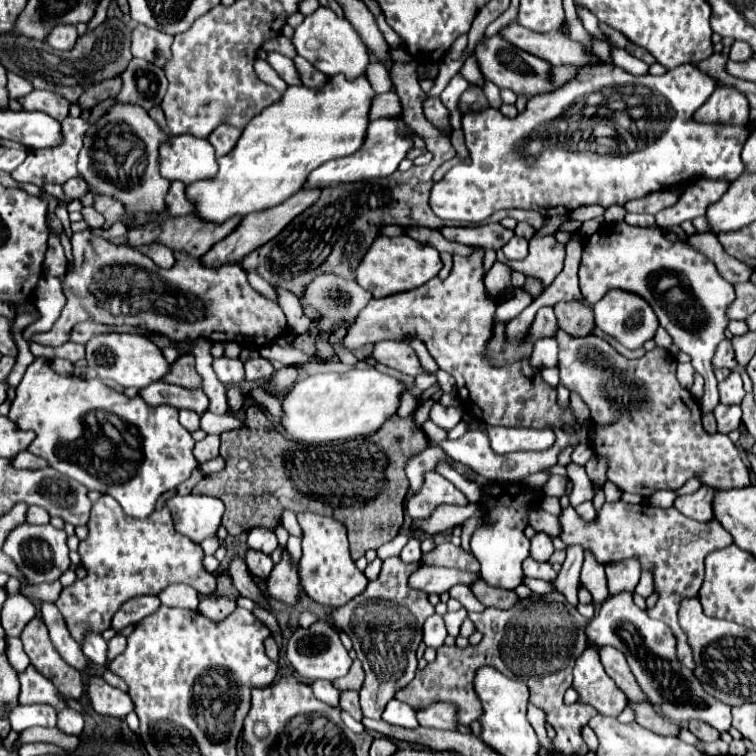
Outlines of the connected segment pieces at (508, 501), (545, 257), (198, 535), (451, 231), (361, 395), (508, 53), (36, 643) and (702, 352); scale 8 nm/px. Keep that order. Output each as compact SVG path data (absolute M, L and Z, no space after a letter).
M495 482L481 492L481 508L485 512L487 524L481 524L473 536L471 536L471 552L481 564L481 576L485 582L491 586L499 586L507 590L513 590L515 586L521 584L523 572L521 572L521 562L529 556L530 541L526 538L525 528L529 512L533 506L539 504L543 496L537 494L535 490L527 488L521 482L511 482L511 484L501 484Z
M539 236L529 242L527 258L519 262L509 262L509 266L517 272L523 272L525 276L539 278L545 286L549 286L555 280L555 276L563 270L563 258L563 244L559 244L553 236Z
M175 494L165 502L165 506L173 514L175 530L197 544L201 544L207 536L215 536L223 516L223 502L213 496Z
M475 224L475 226L441 226L437 228L445 238L465 244L465 246L483 246L483 248L495 248L499 250L509 242L513 236L513 230L501 226L501 224Z
M353 368L343 374L315 374L299 380L291 394L283 400L285 416L281 424L293 436L293 440L303 444L325 444L358 436L368 437L397 412L403 394L405 386L399 380L381 374L375 368Z
M497 34L489 40L481 40L473 54L477 56L481 72L489 82L493 82L499 88L509 88L517 96L533 98L533 94L547 94L549 90L555 90L555 84L551 82L551 64L549 62L515 48L513 44L505 42Z
M35 616L25 626L21 640L23 640L23 650L29 656L35 670L41 672L45 678L49 678L63 696L79 700L81 694L85 692L83 678L77 674L77 670L67 666L61 660L61 656L55 652L55 648L51 646L51 640L49 640L47 626L43 624L43 620L39 616Z
M625 222L605 224L583 248L579 288L589 304L599 302L611 288L647 298L659 318L659 324L669 332L675 346L691 356L691 364L705 378L701 412L713 412L719 404L719 394L711 358L717 344L725 340L725 330L729 326L727 308L735 298L735 288L717 272L715 264L705 254L695 250L689 242L669 240L659 226L643 228L629 226Z

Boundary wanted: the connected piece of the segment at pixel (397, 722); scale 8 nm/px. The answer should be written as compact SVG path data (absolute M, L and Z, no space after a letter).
M391 700L385 706L383 720L393 726L401 726L401 728L419 728L419 722L415 718L415 710L409 704L399 702L399 700Z

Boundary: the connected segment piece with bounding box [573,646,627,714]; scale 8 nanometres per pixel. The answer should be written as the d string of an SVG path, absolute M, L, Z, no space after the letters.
M587 646L575 660L573 688L579 692L579 702L591 704L601 714L621 714L627 706L625 694L605 674L595 646Z

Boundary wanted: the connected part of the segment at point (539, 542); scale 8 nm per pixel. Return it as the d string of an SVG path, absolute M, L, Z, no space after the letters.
M539 532L533 540L531 540L531 558L539 560L539 562L547 562L553 554L553 542L549 538L549 534Z

